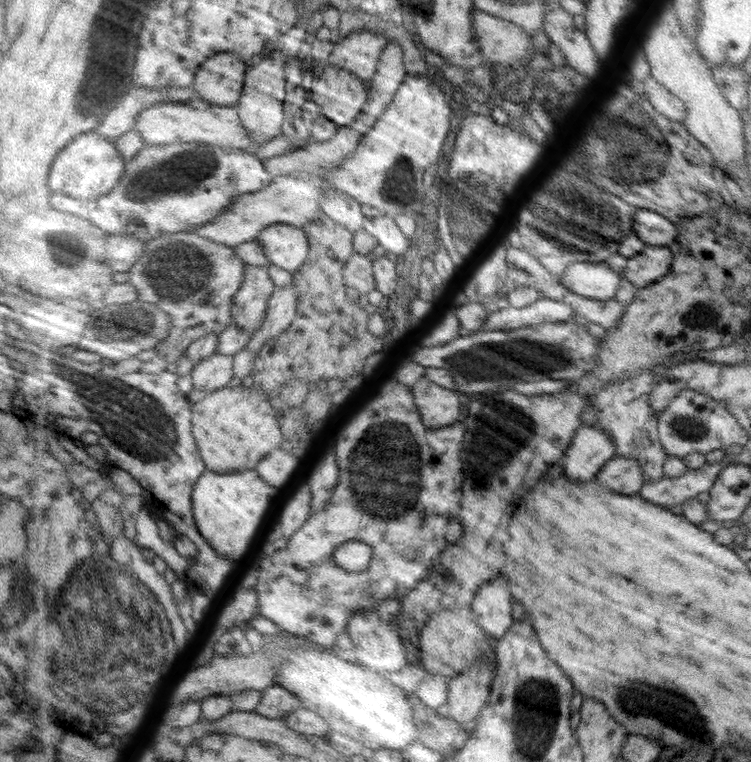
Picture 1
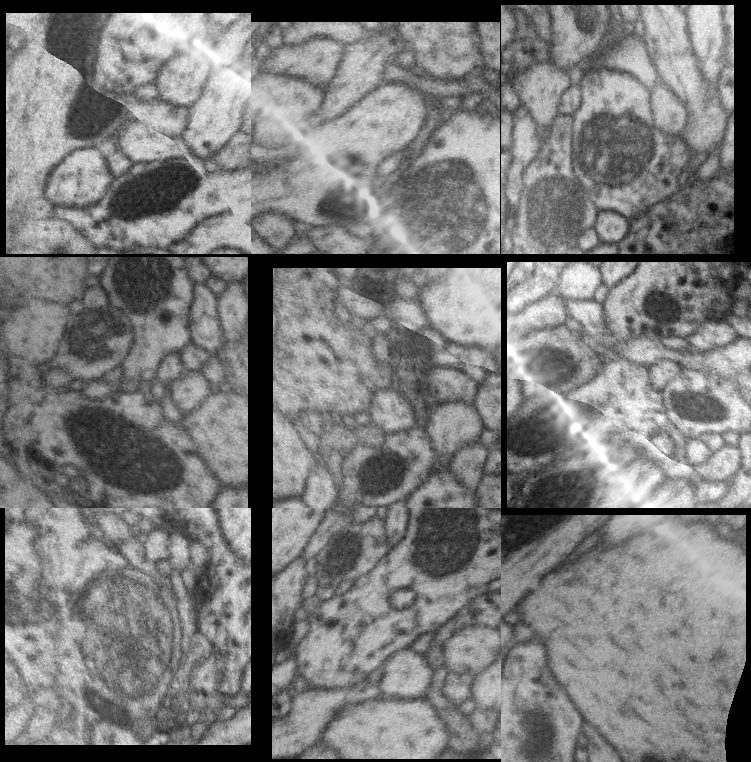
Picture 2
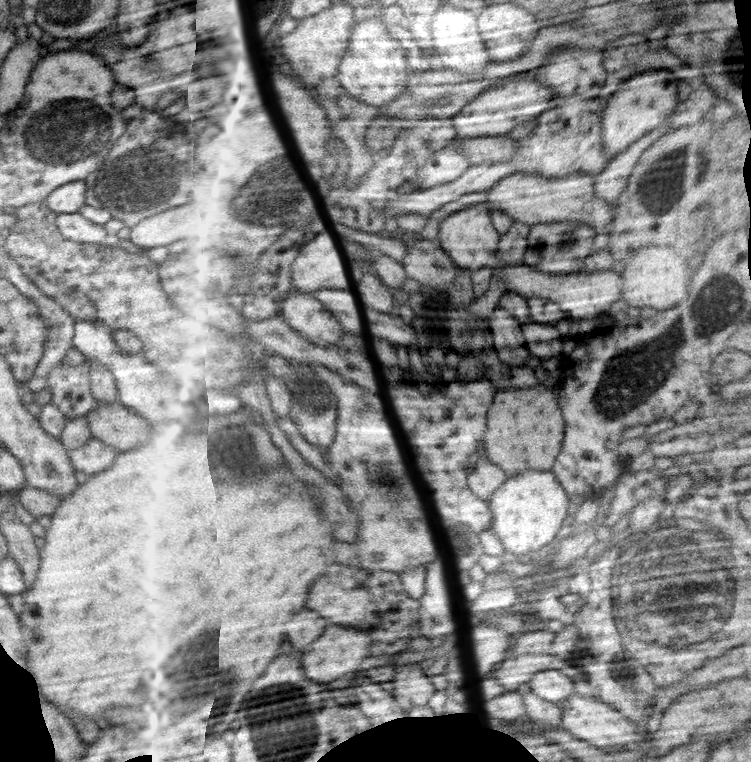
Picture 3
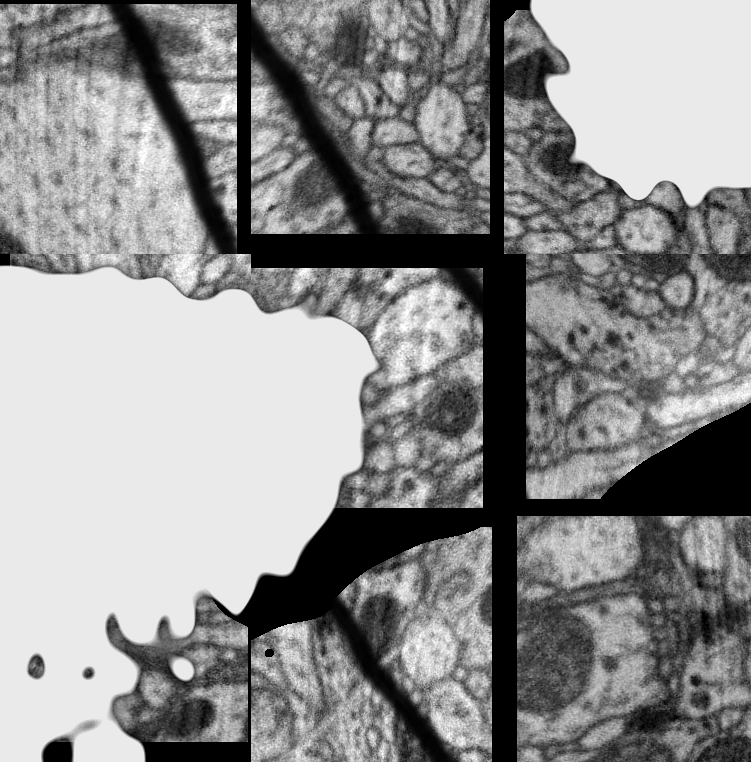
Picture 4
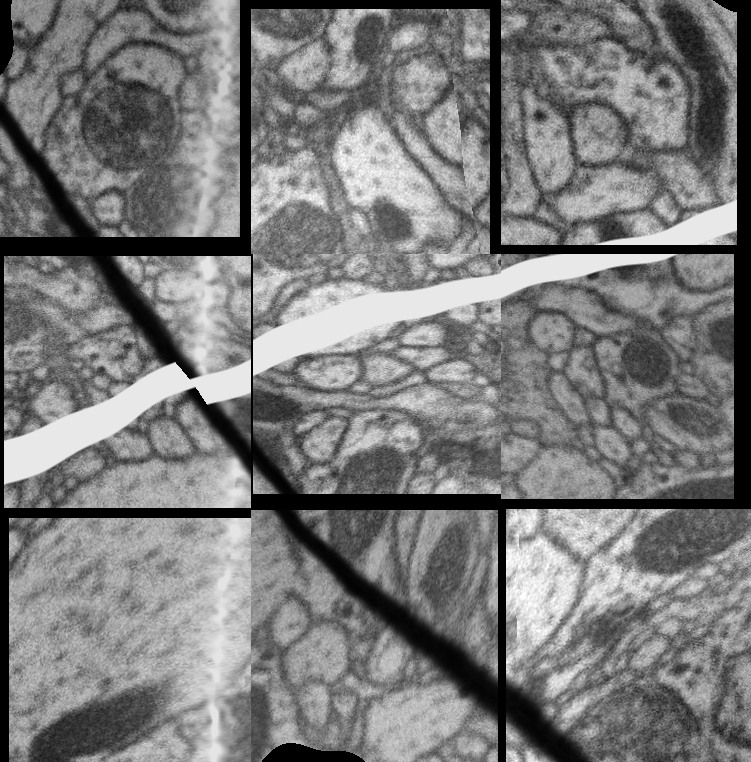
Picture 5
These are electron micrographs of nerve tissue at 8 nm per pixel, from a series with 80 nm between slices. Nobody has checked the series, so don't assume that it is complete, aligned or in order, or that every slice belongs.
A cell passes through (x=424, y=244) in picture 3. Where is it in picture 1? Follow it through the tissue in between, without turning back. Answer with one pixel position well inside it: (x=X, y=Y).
(x=361, y=273)

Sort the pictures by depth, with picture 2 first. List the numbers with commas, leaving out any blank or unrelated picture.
2, 1, 5, 4, 3

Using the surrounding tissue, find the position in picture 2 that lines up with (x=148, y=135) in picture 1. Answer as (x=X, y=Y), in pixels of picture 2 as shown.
(x=140, y=153)

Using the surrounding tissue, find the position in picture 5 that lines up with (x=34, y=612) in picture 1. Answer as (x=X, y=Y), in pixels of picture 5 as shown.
(x=712, y=731)

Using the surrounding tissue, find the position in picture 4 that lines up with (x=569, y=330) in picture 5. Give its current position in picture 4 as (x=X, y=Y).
(x=637, y=210)

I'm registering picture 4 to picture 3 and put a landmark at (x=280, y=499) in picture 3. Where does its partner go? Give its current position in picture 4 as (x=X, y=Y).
(x=79, y=54)

